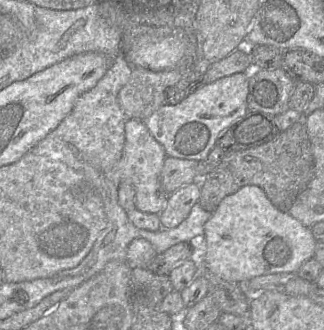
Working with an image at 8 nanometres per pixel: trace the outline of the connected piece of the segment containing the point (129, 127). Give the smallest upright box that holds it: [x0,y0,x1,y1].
[111,118,168,214]

